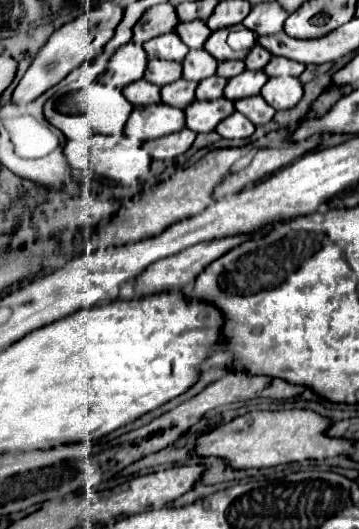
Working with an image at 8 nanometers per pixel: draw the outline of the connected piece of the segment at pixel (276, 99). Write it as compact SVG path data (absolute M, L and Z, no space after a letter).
M293 76L269 78L265 88L261 88L261 96L275 110L285 110L285 108L293 108L301 100L303 86L301 86L299 78L293 78Z

